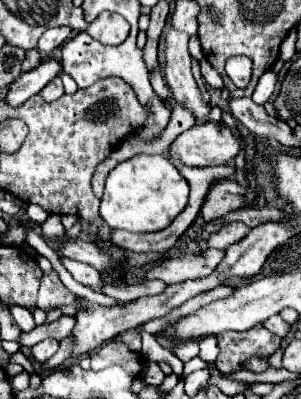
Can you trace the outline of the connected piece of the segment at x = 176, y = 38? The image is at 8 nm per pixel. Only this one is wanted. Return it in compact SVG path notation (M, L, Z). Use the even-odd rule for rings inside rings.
M174 27L166 33L166 65L164 79L178 103L184 103L196 117L204 117L210 113L210 105L206 105L200 97L200 89L190 73L190 53L188 53L188 35L176 31Z

